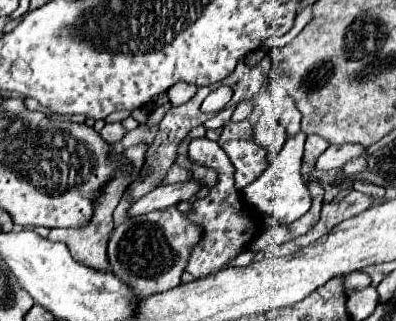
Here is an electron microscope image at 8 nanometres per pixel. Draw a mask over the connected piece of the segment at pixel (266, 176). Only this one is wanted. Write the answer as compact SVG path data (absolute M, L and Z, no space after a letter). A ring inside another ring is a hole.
M298 132L298 134L290 136L284 144L284 150L280 152L278 162L268 166L266 172L258 180L250 182L248 186L244 186L240 190L240 196L248 206L252 206L263 215L278 218L281 226L292 224L302 214L306 214L308 208L310 208L310 192L308 192L308 186L306 186L306 182L302 180L302 174L300 174L300 158L302 158L302 152L304 152L304 142L306 142L304 132Z

